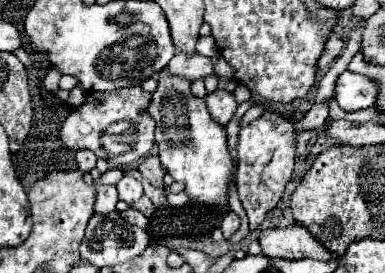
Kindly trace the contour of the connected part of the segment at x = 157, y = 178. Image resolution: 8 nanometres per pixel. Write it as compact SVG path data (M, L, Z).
M149 156L147 160L143 160L143 162L139 164L137 170L141 172L141 176L143 176L145 180L149 180L151 186L163 188L163 176L165 176L165 170L163 170L163 166L159 164L159 158L157 158L157 156Z

